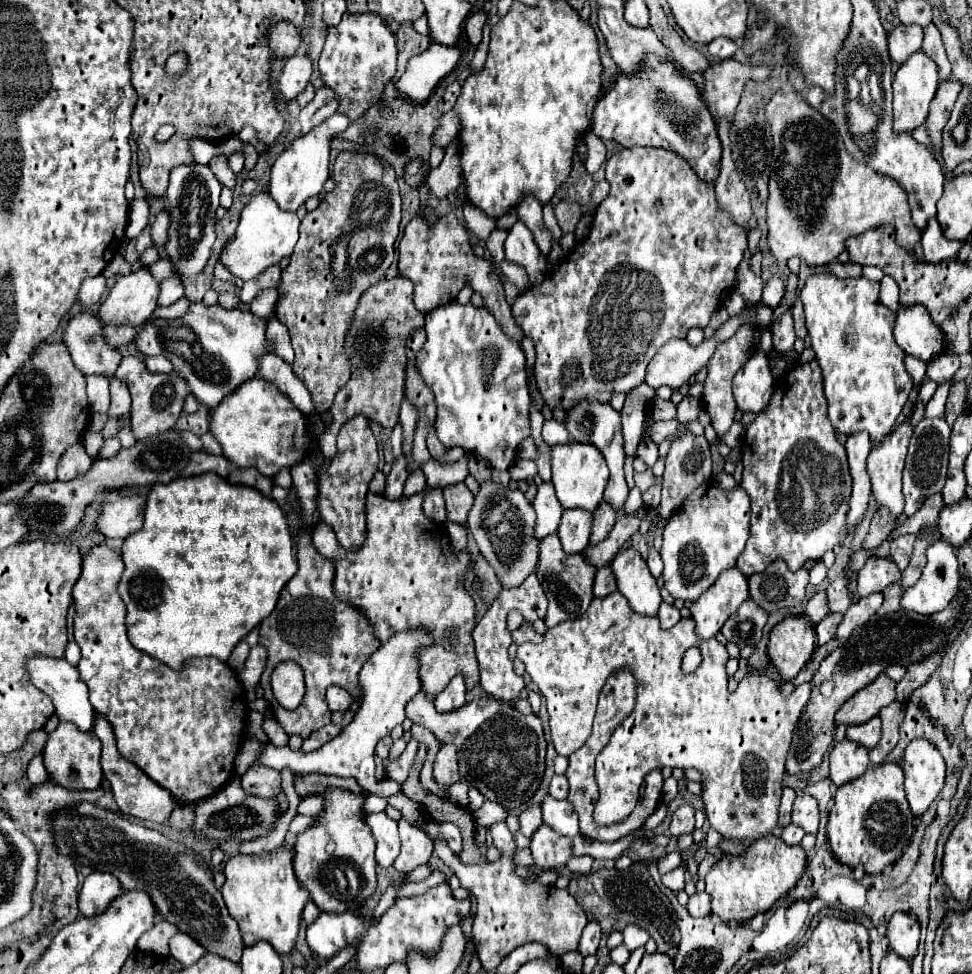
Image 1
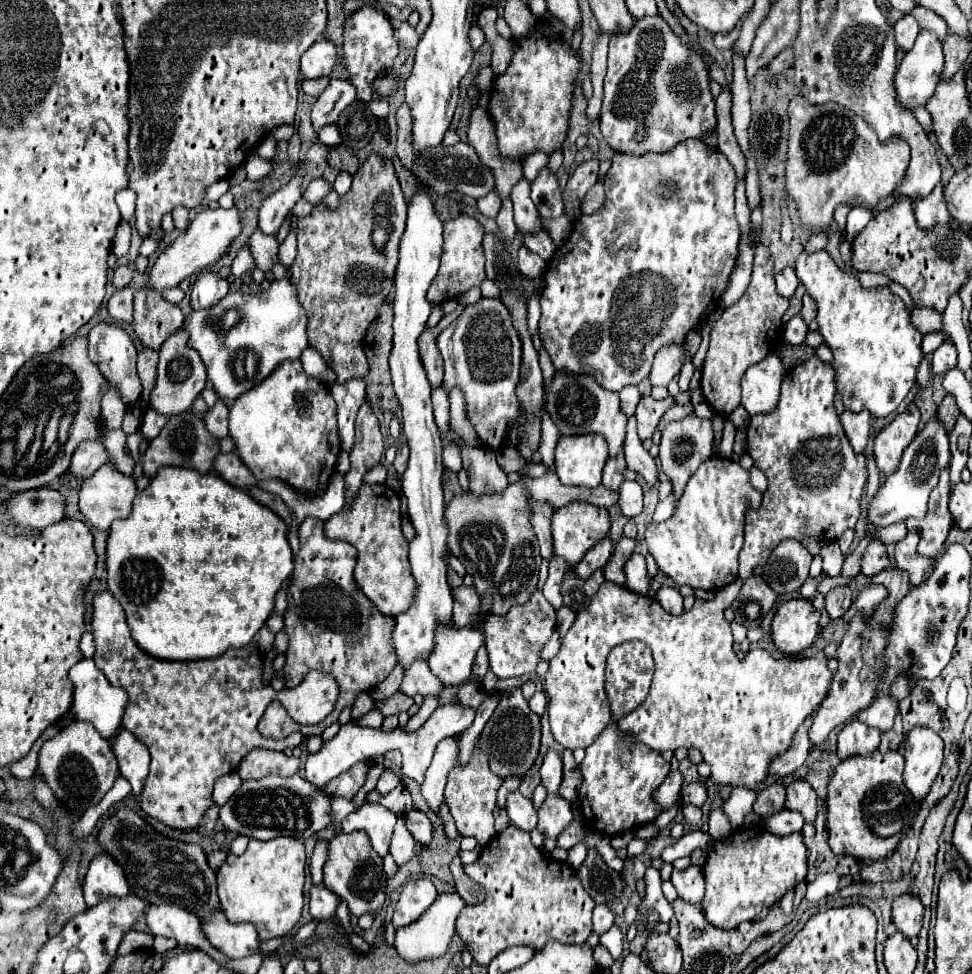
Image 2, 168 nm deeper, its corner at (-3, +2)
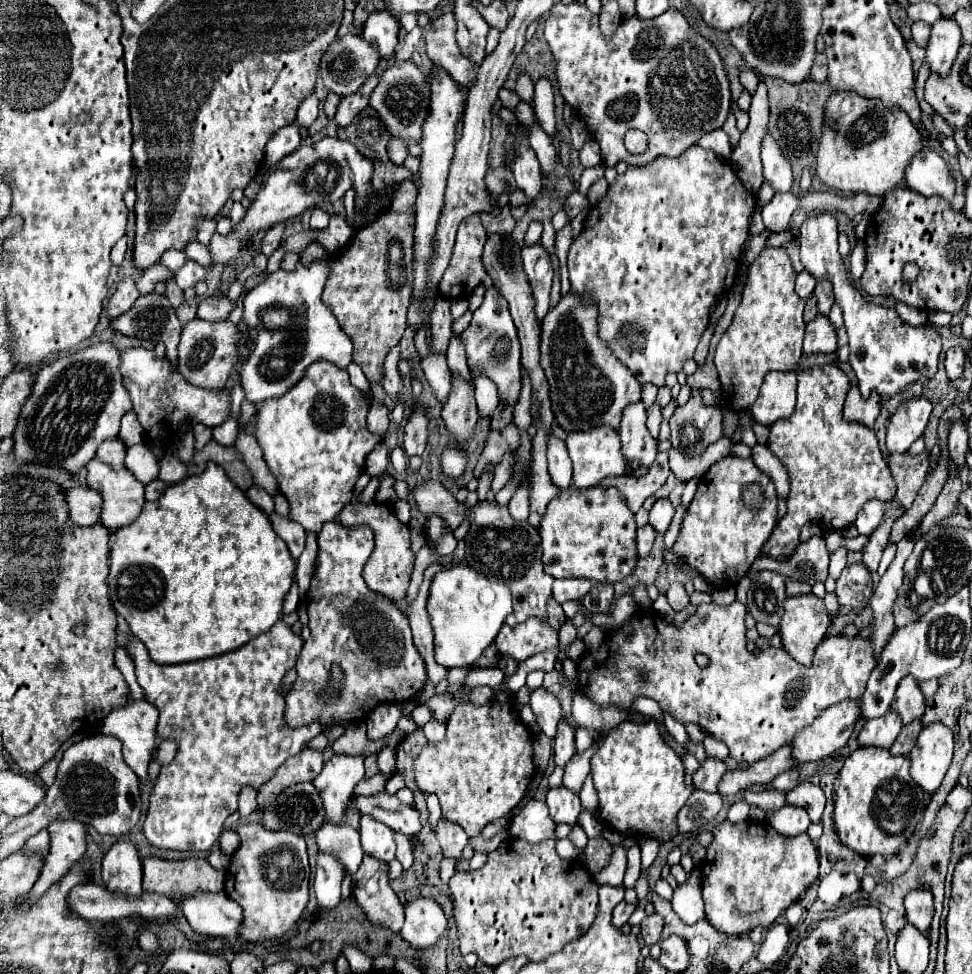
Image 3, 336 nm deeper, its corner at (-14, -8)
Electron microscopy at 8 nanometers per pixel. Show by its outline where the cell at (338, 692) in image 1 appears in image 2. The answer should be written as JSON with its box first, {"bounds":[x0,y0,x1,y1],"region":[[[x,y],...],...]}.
{"bounds":[352,693,378,719],"region":[[[360,693],[352,705],[352,719],[358,719],[366,713],[370,713],[372,709],[376,709],[378,701],[372,701],[372,697],[368,693]]]}

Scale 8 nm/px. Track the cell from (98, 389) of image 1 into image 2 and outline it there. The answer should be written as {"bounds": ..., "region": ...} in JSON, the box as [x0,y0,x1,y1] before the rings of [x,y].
{"bounds":[102,383,126,429],"region":[[[108,383],[106,395],[102,399],[102,421],[106,429],[118,429],[122,425],[124,413],[126,413],[126,407],[122,405],[118,391]]]}

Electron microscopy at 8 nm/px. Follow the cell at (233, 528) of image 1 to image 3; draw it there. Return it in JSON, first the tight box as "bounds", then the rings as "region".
{"bounds":[109,463,297,665],"region":[[[207,463],[205,471],[201,475],[183,479],[175,485],[169,485],[167,491],[157,499],[157,501],[147,501],[141,515],[137,517],[135,523],[121,527],[115,531],[113,547],[111,547],[111,571],[109,571],[109,597],[115,607],[115,611],[129,623],[133,635],[147,647],[151,659],[159,665],[175,665],[175,663],[191,663],[199,659],[209,659],[209,657],[219,657],[231,651],[241,649],[247,641],[259,637],[261,633],[269,631],[275,621],[281,619],[283,615],[283,601],[285,595],[289,593],[293,585],[297,565],[295,559],[291,559],[291,553],[287,551],[287,545],[279,535],[275,535],[271,521],[265,511],[255,507],[245,493],[227,477],[223,467],[215,463]]]}

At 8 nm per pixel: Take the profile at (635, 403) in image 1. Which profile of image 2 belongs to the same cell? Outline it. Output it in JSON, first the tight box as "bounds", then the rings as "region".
{"bounds":[624,417,658,489],"region":[[[636,417],[628,419],[628,437],[626,437],[624,451],[626,451],[626,467],[638,471],[646,479],[648,487],[652,489],[658,481],[658,469],[650,453],[642,447],[642,441],[636,433]]]}

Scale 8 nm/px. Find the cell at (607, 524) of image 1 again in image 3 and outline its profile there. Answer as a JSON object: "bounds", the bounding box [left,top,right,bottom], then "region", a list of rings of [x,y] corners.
{"bounds":[619,401,657,475],"region":[[[641,401],[635,405],[629,405],[623,411],[619,437],[621,437],[627,475],[631,475],[633,469],[651,467],[657,455],[657,441],[649,435],[645,427],[645,407]]]}

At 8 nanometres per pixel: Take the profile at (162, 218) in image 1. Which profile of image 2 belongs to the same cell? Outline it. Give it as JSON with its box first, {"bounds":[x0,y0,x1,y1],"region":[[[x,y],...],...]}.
{"bounds":[172,207,190,231],"region":[[[176,207],[172,211],[172,217],[174,217],[174,225],[184,231],[188,227],[188,221],[190,221],[190,209],[188,207]]]}

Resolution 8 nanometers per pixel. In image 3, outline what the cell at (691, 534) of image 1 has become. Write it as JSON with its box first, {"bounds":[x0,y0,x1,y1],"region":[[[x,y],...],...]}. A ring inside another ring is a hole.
{"bounds":[671,455,777,589],"region":[[[731,455],[715,463],[699,479],[699,489],[683,517],[679,537],[671,551],[713,589],[737,587],[737,583],[749,573],[763,543],[769,539],[773,523],[777,523],[777,491],[773,481],[759,471],[751,459]],[[749,483],[759,483],[765,491],[761,511],[751,511],[741,501],[741,489]]]}

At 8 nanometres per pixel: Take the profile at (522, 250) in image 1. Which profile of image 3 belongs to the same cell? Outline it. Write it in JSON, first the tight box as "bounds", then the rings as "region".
{"bounds":[507,139,543,203],"region":[[[517,139],[517,159],[515,163],[507,165],[517,181],[517,189],[523,189],[529,203],[535,203],[541,189],[543,189],[543,177],[541,167],[537,161],[537,155],[527,139]]]}

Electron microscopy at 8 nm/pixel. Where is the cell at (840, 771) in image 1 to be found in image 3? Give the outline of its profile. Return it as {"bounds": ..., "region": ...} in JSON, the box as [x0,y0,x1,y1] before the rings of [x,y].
{"bounds":[857,711,901,749],"region":[[[887,711],[883,717],[871,719],[863,725],[857,743],[859,747],[881,747],[881,749],[891,749],[893,741],[897,739],[901,731],[901,719],[899,715]]]}

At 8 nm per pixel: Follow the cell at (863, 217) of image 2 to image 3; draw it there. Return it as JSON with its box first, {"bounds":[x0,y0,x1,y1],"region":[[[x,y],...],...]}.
{"bounds":[849,239,867,281],"region":[[[859,239],[859,241],[855,243],[855,247],[853,247],[853,251],[851,251],[849,273],[851,273],[851,279],[853,279],[853,281],[857,281],[857,279],[861,277],[861,273],[863,273],[863,269],[865,269],[865,255],[867,255],[867,251],[865,251],[865,241]]]}

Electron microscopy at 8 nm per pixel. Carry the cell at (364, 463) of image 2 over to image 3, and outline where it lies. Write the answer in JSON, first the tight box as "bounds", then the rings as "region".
{"bounds":[367,401,389,437],"region":[[[373,401],[371,403],[371,409],[369,409],[369,415],[367,415],[367,429],[373,433],[373,435],[379,435],[383,437],[387,433],[387,427],[389,427],[389,409],[379,403],[379,401]]]}

